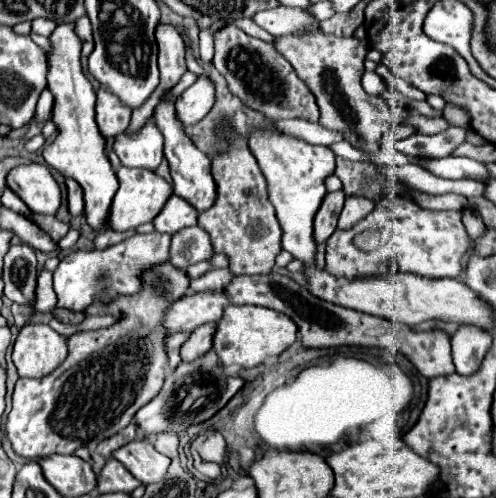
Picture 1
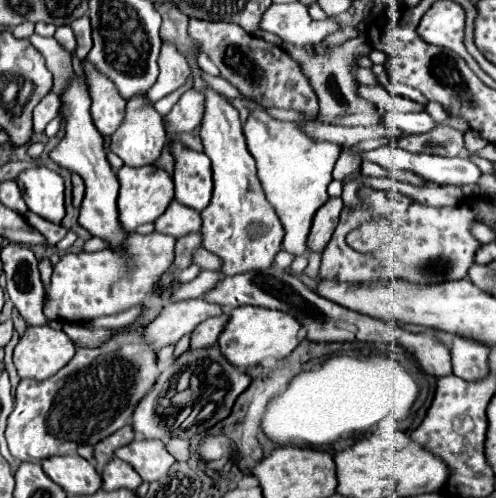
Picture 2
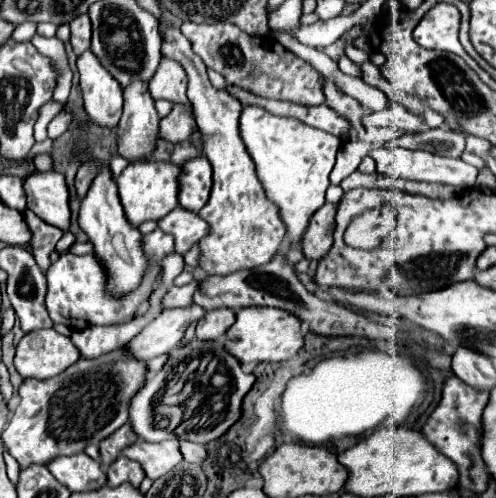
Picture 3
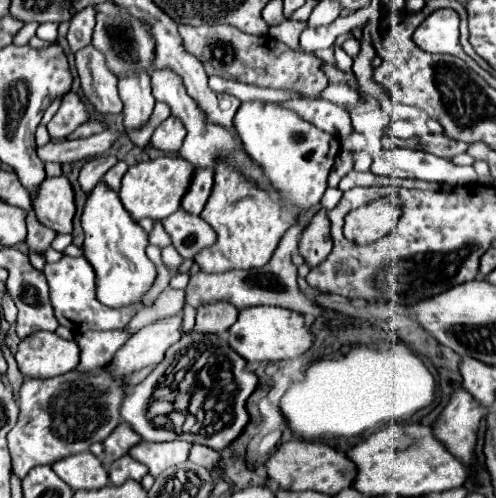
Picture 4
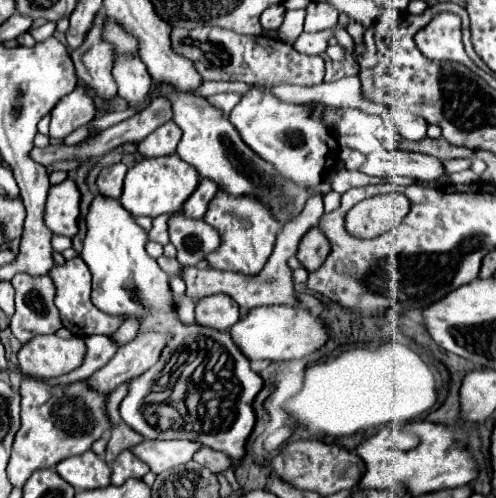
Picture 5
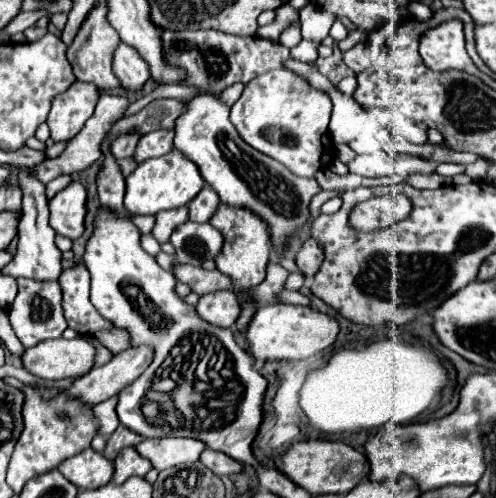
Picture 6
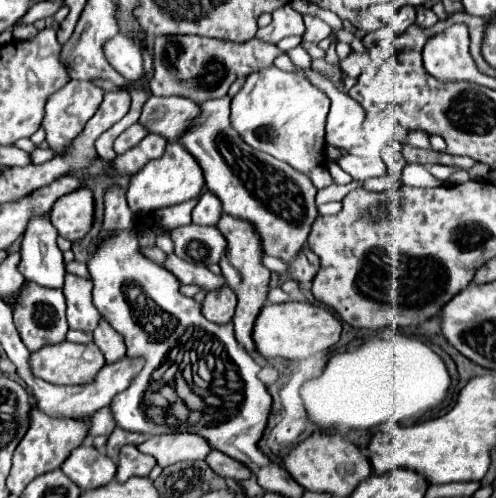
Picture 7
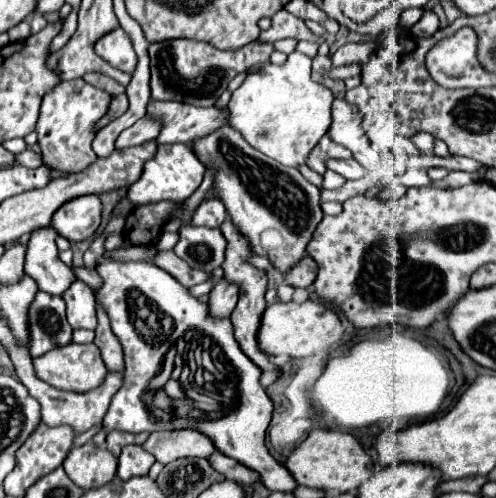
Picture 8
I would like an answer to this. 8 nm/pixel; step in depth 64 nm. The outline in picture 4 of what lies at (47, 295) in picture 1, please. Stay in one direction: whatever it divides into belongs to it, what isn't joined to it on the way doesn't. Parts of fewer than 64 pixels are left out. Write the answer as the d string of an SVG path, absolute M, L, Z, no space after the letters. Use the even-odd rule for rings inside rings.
M30 210L28 212L28 238L26 238L26 244L36 250L36 252L46 252L50 248L50 242L54 240L54 232L50 228L42 228L42 224L38 222L38 218L34 216L34 212Z

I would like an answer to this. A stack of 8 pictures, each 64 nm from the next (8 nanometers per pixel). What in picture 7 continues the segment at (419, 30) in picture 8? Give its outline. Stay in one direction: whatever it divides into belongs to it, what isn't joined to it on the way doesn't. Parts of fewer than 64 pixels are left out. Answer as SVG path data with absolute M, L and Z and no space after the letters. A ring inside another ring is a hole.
M420 6L420 8L416 8L418 10L418 18L416 18L416 26L420 26L420 28L430 28L430 26L434 26L436 22L438 22L438 16L430 10L430 8L426 8L426 6Z

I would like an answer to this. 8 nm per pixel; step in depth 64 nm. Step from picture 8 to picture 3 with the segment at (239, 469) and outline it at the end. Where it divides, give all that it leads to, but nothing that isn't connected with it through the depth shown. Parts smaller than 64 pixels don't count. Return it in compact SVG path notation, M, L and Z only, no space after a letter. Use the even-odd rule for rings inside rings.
M184 440L184 442L182 442L182 454L184 454L184 460L186 460L186 462L200 464L200 462L206 460L208 450L206 450L206 446L202 446L202 444L194 444L194 442Z

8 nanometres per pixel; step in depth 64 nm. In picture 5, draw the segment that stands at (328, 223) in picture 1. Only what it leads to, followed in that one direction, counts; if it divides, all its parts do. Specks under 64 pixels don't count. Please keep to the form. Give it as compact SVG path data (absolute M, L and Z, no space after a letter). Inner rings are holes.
M314 226L308 234L304 234L304 238L300 240L300 250L298 250L298 260L300 264L308 270L308 272L314 272L318 270L326 256L328 256L328 240L326 236Z

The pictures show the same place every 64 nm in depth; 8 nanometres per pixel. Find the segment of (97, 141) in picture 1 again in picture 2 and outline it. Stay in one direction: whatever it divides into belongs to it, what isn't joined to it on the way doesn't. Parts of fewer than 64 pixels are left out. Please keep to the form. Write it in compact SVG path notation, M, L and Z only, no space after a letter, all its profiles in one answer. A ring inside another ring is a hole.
M60 26L60 28L56 28L54 38L56 38L68 52L74 52L74 32L72 32L70 26ZM72 78L70 86L66 88L64 96L62 96L62 116L66 120L66 136L64 140L50 152L52 160L58 162L62 168L68 168L70 172L76 172L84 178L86 184L86 196L82 200L80 206L80 226L86 228L92 236L102 238L110 250L118 250L124 248L124 240L128 238L128 232L122 228L120 218L118 218L118 206L116 206L116 198L118 198L118 180L114 170L110 168L104 148L102 148L102 136L96 130L96 126L92 124L90 118L90 100L88 100L88 90L84 88L84 80L82 78Z

